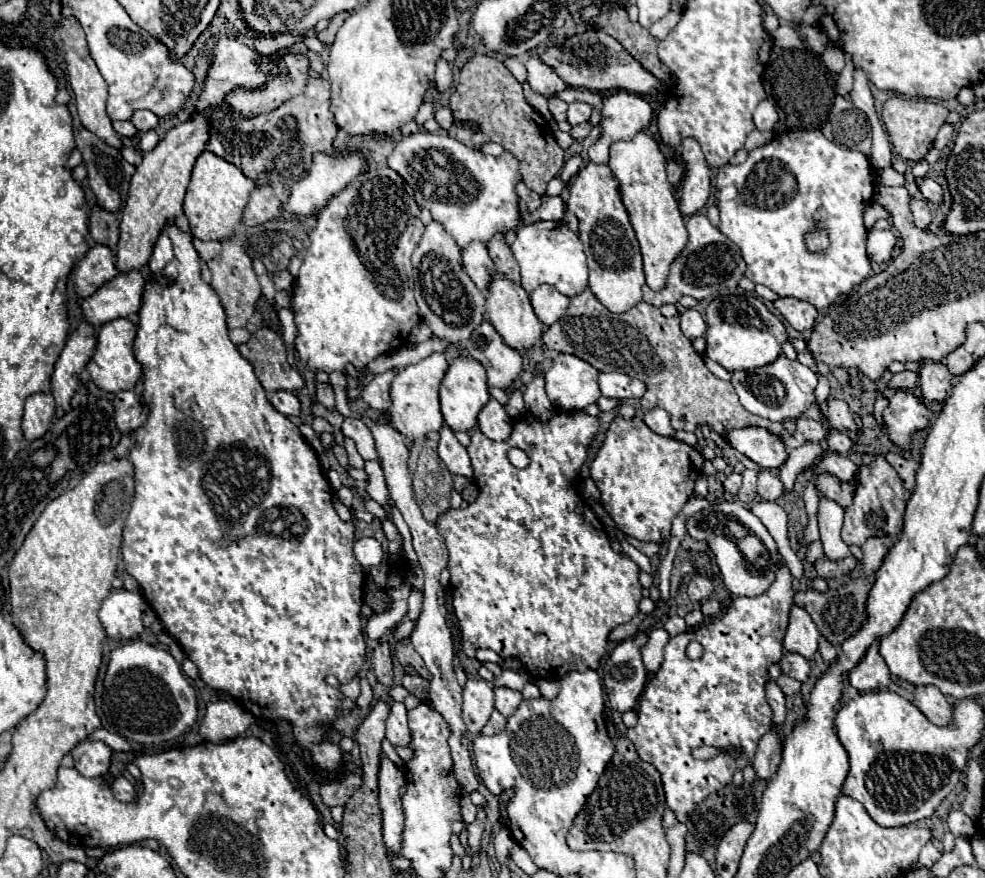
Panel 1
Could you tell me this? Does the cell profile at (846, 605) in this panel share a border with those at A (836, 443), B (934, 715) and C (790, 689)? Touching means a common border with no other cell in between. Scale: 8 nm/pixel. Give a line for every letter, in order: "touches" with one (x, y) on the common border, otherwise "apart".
A: apart
B: apart
C: apart

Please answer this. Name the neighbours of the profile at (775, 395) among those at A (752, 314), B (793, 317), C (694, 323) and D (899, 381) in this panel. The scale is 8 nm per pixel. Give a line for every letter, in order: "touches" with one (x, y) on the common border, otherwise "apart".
A: touches (757, 367)
B: apart
C: apart
D: apart

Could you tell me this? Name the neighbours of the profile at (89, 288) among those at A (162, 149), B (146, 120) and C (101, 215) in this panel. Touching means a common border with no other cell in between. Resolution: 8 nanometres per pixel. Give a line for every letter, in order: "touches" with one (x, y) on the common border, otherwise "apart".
A: touches (114, 263)
B: apart
C: touches (104, 244)

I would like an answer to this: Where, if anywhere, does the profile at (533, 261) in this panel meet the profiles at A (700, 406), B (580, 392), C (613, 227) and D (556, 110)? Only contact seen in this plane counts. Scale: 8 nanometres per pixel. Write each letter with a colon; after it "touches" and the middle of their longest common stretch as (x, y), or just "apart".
A: touches (579, 292)
B: apart
C: touches (586, 258)
D: apart

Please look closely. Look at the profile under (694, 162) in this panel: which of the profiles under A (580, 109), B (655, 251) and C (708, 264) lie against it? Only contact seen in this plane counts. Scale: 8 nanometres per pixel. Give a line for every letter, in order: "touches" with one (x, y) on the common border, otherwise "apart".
A: apart
B: touches (677, 204)
C: touches (692, 214)

